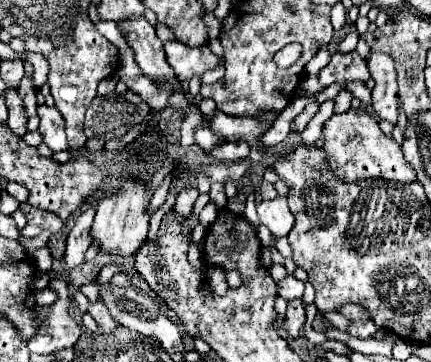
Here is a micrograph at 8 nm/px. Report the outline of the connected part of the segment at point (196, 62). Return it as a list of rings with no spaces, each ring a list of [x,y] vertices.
[[[166,41],[164,51],[168,65],[172,65],[180,81],[188,81],[192,75],[202,75],[204,71],[218,65],[218,57],[210,51],[208,45],[188,47],[182,41]]]

